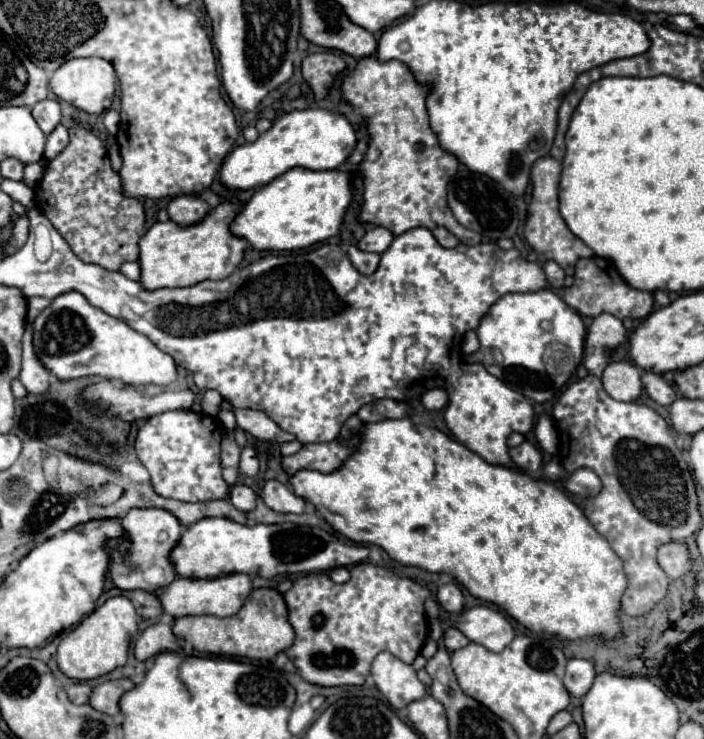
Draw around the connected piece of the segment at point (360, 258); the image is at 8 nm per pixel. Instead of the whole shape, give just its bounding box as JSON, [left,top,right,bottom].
[348,245,380,275]

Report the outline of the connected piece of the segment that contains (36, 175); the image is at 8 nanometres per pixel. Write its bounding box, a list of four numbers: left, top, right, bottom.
[22,161,44,187]

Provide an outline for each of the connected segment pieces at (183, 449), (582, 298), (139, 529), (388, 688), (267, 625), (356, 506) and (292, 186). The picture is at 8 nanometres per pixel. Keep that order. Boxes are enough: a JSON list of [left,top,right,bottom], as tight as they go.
[[136,411,228,501],[564,257,654,319],[104,507,182,591],[370,651,426,709],[174,587,294,659],[288,417,626,639],[232,169,352,251]]

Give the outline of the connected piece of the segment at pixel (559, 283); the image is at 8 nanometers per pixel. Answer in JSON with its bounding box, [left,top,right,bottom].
[543,261,565,288]

